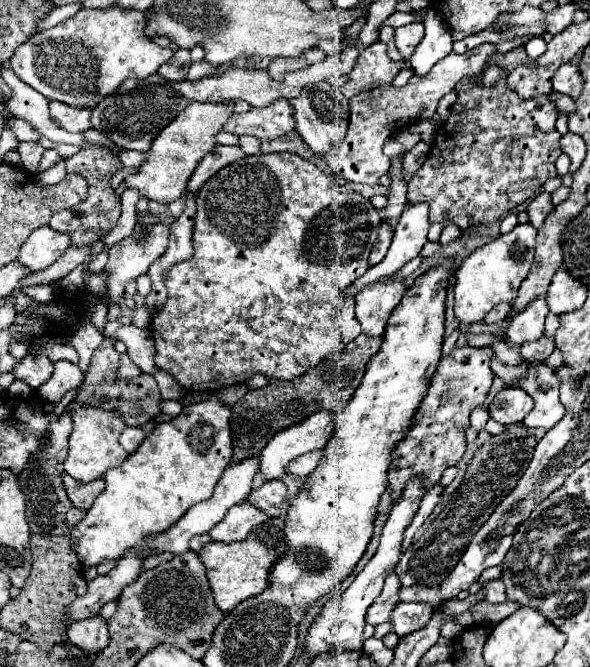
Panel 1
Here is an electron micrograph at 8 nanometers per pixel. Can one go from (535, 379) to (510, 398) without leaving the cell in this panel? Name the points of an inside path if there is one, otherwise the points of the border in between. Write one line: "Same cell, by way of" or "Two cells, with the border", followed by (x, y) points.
Two cells, with the border (503, 388), (524, 389), (525, 393), (529, 394), (531, 396), (531, 399), (533, 399), (533, 410), (525, 417), (525, 419), (523, 419), (523, 422)

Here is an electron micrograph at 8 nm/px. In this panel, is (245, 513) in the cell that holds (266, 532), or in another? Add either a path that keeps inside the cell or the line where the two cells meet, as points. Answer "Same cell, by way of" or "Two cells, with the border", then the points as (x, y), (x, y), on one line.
Two cells, with the border (212, 540), (225, 543), (244, 541), (249, 536), (249, 533), (257, 525), (264, 523), (266, 520), (269, 520), (270, 518)

